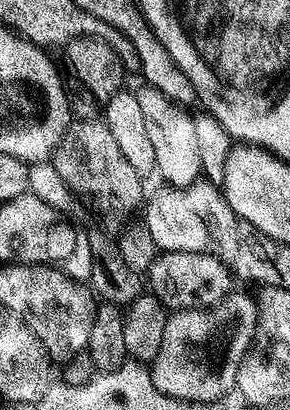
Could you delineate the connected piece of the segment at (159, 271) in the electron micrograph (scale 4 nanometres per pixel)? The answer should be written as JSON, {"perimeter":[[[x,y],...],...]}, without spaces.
{"perimeter":[[[161,253],[147,274],[152,296],[158,297],[170,311],[187,309],[212,310],[234,292],[234,274],[220,257],[209,253]]]}

